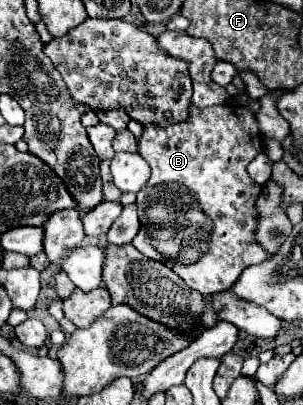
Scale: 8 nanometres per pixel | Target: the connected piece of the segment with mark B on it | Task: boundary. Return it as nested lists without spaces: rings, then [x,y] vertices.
[[[213,105],[213,107],[205,107],[205,109],[197,109],[191,107],[189,109],[191,117],[189,121],[185,121],[185,125],[169,125],[169,127],[145,127],[141,139],[139,139],[139,155],[151,165],[151,179],[147,181],[145,189],[141,189],[141,193],[137,193],[137,209],[139,209],[139,221],[141,221],[141,229],[137,233],[137,237],[133,239],[133,245],[145,255],[151,257],[155,261],[161,261],[163,265],[167,265],[169,269],[173,269],[185,283],[187,287],[199,291],[201,295],[213,295],[213,293],[221,293],[227,291],[241,275],[241,271],[247,265],[253,263],[261,263],[265,261],[267,253],[265,249],[257,243],[255,233],[257,233],[257,197],[259,197],[259,187],[253,183],[253,179],[247,175],[247,165],[249,161],[253,161],[253,157],[257,157],[257,153],[263,151],[263,137],[259,131],[259,123],[255,113],[247,107],[247,105]]]

